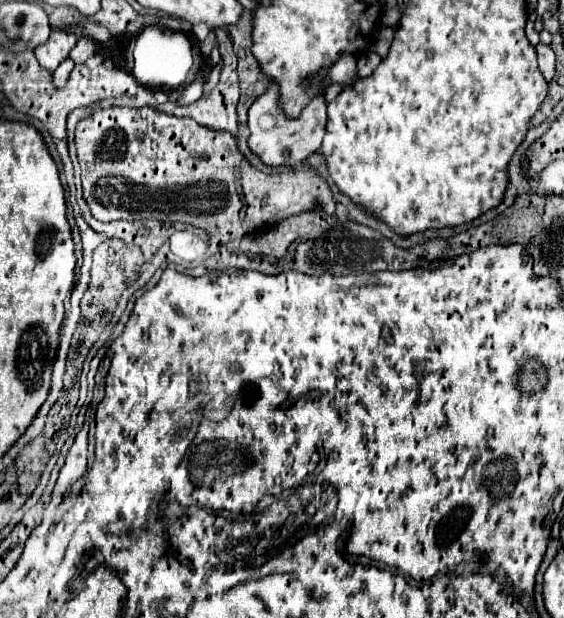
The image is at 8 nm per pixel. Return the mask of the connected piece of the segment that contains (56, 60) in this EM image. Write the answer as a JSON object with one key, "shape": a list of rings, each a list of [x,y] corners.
{"shape":[[[55,30],[55,32],[51,32],[47,44],[43,44],[41,48],[37,48],[35,56],[37,56],[39,64],[45,70],[53,72],[69,56],[69,52],[73,50],[75,44],[77,44],[77,36],[75,34]]]}

